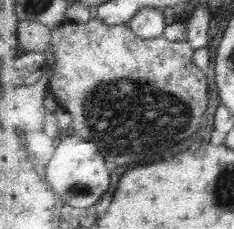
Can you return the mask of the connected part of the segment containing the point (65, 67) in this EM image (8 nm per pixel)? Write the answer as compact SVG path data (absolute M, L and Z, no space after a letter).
M99 17L91 18L87 23L75 23L65 21L52 29L50 48L46 52L55 54L55 65L49 67L49 89L55 95L60 106L67 111L72 117L72 126L75 134L87 141L95 142L99 146L103 155L106 157L106 164L109 169L115 167L123 167L123 165L145 165L151 161L161 161L165 157L161 157L161 153L173 149L175 145L179 145L185 137L191 137L203 123L203 115L207 111L209 105L209 85L207 85L207 75L205 71L199 69L193 63L193 49L188 41L172 42L164 36L155 39L143 39L136 35L128 24L107 25L101 21Z

